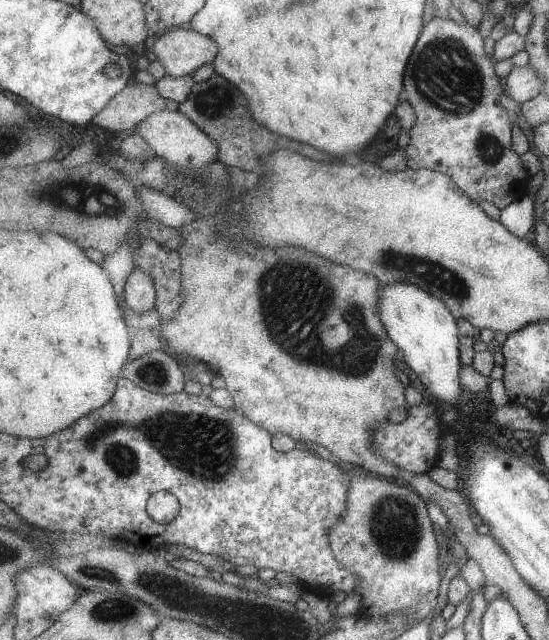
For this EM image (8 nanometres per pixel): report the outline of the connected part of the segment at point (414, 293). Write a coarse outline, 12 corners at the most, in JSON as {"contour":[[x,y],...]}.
{"contour":[[409,282],[381,285],[381,321],[444,409],[463,391],[458,319]]}

